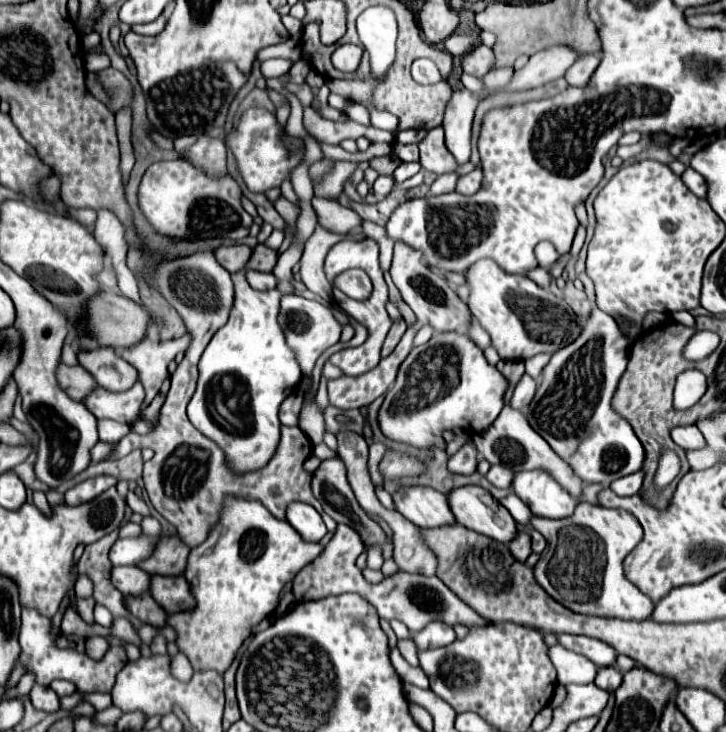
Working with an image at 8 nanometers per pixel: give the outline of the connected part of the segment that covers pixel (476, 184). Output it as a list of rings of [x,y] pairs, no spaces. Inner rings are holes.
[[[474,168],[470,174],[464,174],[464,176],[458,178],[456,192],[460,192],[460,194],[474,194],[480,188],[480,182],[482,182],[482,170]]]

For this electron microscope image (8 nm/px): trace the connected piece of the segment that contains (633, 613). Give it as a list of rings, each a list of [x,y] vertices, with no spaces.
[[[580,502],[570,518],[548,520],[534,516],[530,524],[546,538],[546,550],[534,566],[538,584],[562,606],[578,614],[646,620],[654,604],[624,576],[624,556],[642,540],[640,522],[626,510]]]

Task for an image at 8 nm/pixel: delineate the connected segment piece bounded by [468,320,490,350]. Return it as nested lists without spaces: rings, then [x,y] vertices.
[[[472,320],[472,324],[468,326],[468,336],[484,350],[486,346],[490,346],[490,336],[488,336],[488,332],[476,322],[476,320]]]

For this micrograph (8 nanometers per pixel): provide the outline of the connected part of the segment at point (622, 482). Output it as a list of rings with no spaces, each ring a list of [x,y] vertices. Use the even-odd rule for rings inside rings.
[[[636,472],[636,474],[630,474],[630,476],[626,476],[626,478],[618,478],[616,482],[610,484],[610,488],[612,488],[618,496],[632,496],[632,494],[640,492],[642,480],[644,480],[644,472]]]

